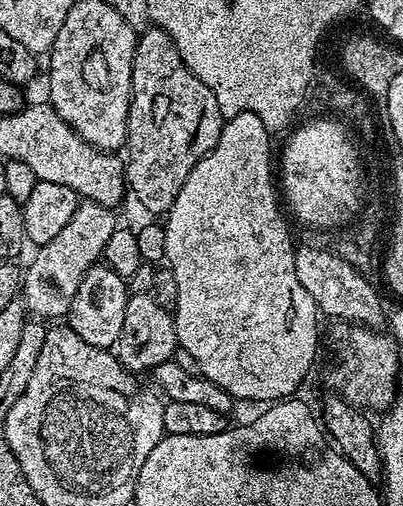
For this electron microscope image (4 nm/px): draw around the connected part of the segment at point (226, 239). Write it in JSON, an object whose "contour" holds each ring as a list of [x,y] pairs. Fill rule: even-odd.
{"contour":[[[241,112],[237,116],[226,119],[217,144],[195,165],[193,172],[189,172],[189,180],[185,180],[185,188],[181,188],[173,208],[165,215],[165,262],[177,280],[177,304],[173,313],[178,349],[189,352],[189,356],[197,360],[199,373],[213,380],[213,384],[225,388],[225,392],[229,392],[232,399],[244,398],[247,402],[263,402],[262,404],[274,404],[292,397],[296,393],[295,389],[306,380],[307,373],[315,362],[315,353],[319,350],[319,321],[321,321],[319,308],[313,296],[309,296],[309,292],[301,288],[301,280],[297,280],[296,247],[291,246],[291,234],[287,231],[287,222],[279,211],[278,200],[275,199],[276,183],[271,183],[271,138],[272,135],[265,128],[265,124],[261,124],[261,116],[253,112]]]}

